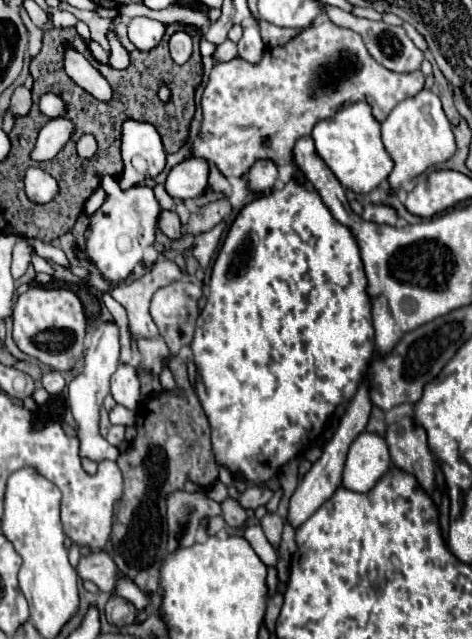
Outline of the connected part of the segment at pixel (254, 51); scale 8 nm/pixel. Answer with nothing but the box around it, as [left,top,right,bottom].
[237,26,265,64]

